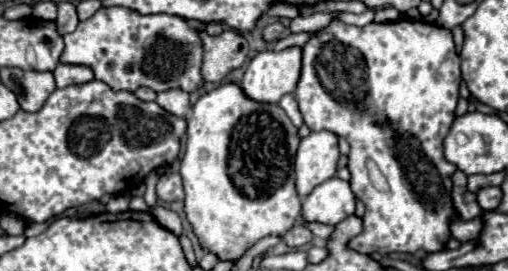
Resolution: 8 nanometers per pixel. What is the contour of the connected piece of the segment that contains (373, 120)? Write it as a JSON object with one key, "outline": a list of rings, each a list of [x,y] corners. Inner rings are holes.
{"outline":[[[334,18],[328,26],[320,28],[314,32],[314,36],[306,42],[306,46],[302,48],[302,72],[300,72],[300,80],[298,80],[298,86],[294,90],[294,98],[298,102],[298,108],[300,108],[300,114],[304,118],[304,124],[312,130],[312,132],[320,132],[320,130],[330,130],[334,132],[336,136],[342,136],[348,140],[350,144],[350,156],[348,156],[348,170],[352,172],[352,178],[350,178],[350,186],[352,186],[352,192],[358,200],[364,202],[366,206],[366,214],[364,214],[364,230],[362,234],[358,234],[356,238],[352,238],[348,242],[348,248],[350,250],[356,250],[360,254],[392,254],[392,252],[402,252],[402,254],[416,254],[416,252],[438,252],[438,250],[444,250],[448,238],[450,238],[450,232],[448,232],[448,222],[456,216],[454,214],[454,208],[452,208],[452,200],[450,200],[450,192],[452,192],[452,180],[450,176],[456,172],[456,166],[450,164],[446,158],[444,158],[444,138],[448,134],[448,130],[452,128],[452,122],[456,118],[456,104],[458,104],[458,88],[460,88],[460,82],[462,82],[462,76],[460,76],[460,54],[456,52],[456,46],[454,46],[454,40],[452,40],[452,32],[442,28],[442,26],[436,26],[436,24],[428,24],[428,22],[416,22],[416,20],[408,20],[408,18],[400,18],[392,24],[368,24],[364,28],[358,28],[358,26],[348,26],[344,22],[340,22],[338,18]],[[366,160],[372,160],[380,174],[386,178],[388,182],[388,190],[376,190],[376,186],[372,184],[370,180],[370,174],[368,174],[368,168],[366,168]]]}

